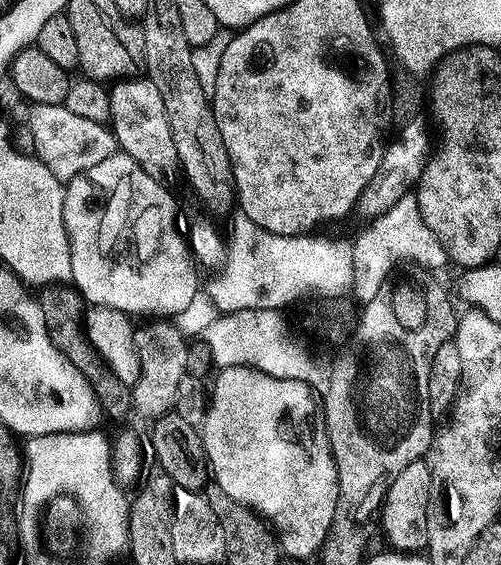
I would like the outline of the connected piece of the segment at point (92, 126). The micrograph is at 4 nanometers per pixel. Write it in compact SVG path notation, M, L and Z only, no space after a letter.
M57 104L32 105L31 115L27 118L27 126L31 129L31 142L36 158L57 176L60 182L66 184L72 178L86 175L103 161L109 161L117 154L115 135L102 122L84 120L73 112L69 112L67 106Z

